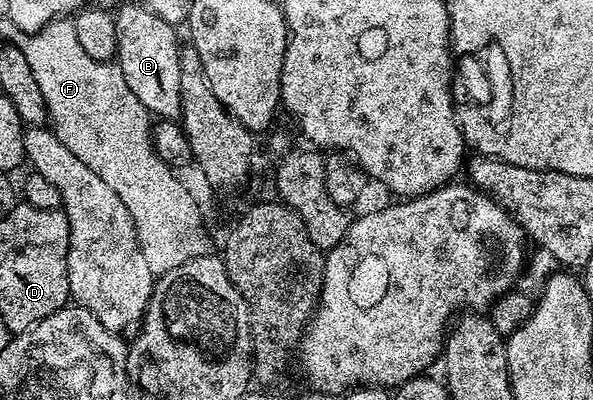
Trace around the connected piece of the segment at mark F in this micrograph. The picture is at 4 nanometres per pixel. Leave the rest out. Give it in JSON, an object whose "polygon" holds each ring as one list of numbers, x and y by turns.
{"polygon":[[68,20,51,22,37,34,24,34,21,39,18,45,22,56,26,56,26,64,30,64,30,72,34,72,34,80,38,80,38,88,42,88,51,129,58,140,70,148,70,152,74,152,87,168,110,184,119,199,126,204,150,272,159,276,178,268,178,264,186,264,186,260,194,260,209,253,208,230,202,224,201,214,194,208,185,189,178,184,173,170,154,152,153,119,142,100,130,92,130,84,126,84,126,76,122,76,119,65,90,60,90,56,86,56,85,50,78,45,78,36,74,36,74,28]]}

